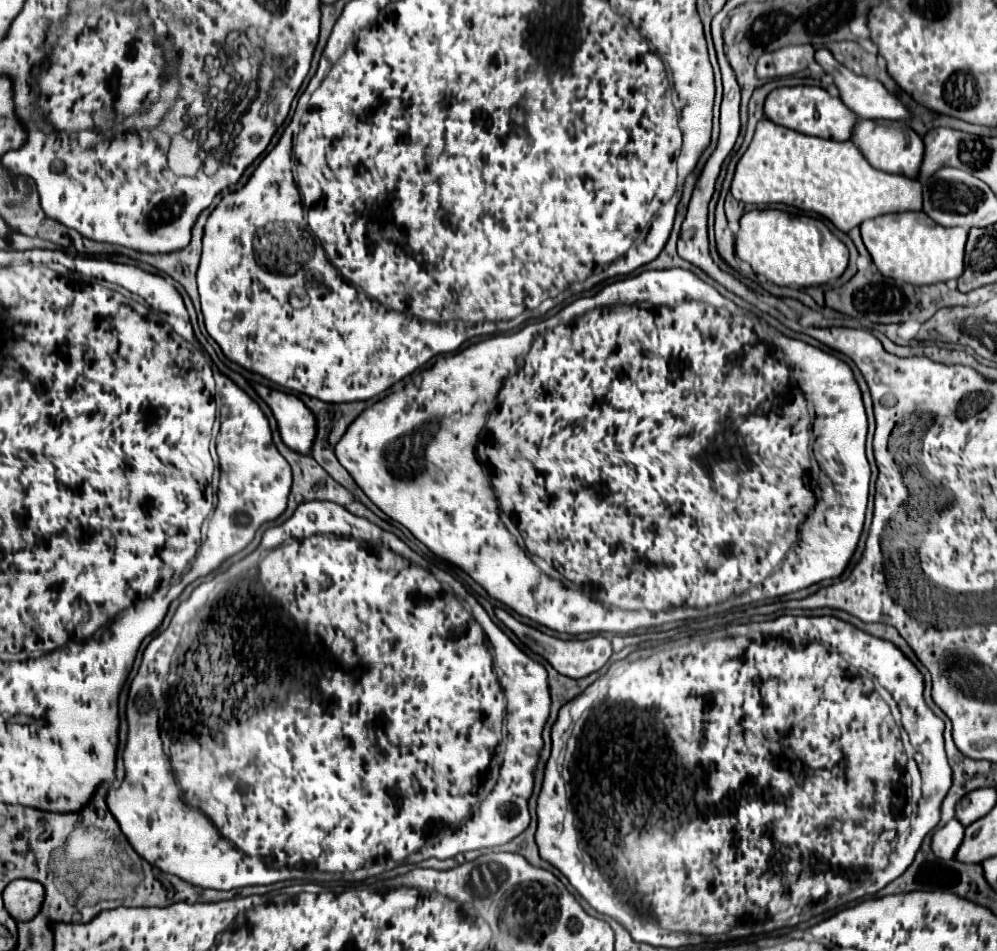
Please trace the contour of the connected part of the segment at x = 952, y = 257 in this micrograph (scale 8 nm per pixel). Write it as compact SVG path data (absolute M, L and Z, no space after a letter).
M902 212L870 218L860 226L860 230L876 268L886 278L924 286L958 278L964 270L966 228L944 228L932 222L924 212Z

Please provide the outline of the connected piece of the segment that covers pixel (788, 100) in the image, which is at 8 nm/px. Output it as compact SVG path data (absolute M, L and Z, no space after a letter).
M794 86L794 88L776 88L766 96L764 116L774 124L804 132L808 136L828 138L828 140L848 140L852 126L858 122L856 114L850 112L840 98L832 98L826 90L818 86Z

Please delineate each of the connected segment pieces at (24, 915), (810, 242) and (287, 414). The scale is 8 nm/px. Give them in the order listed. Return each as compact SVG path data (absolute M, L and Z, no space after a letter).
M14 880L2 892L4 906L16 922L32 920L44 902L44 886L34 880Z
M750 210L740 218L740 230L736 234L734 252L742 262L748 262L756 274L766 276L770 282L778 286L814 286L814 284L826 284L830 280L836 280L842 276L842 272L848 266L848 248L826 228L826 224L818 218L792 218L786 212L780 210Z
M250 382L250 384L260 394L260 398L270 406L286 446L290 446L300 454L308 454L308 446L312 446L314 434L316 434L314 414L294 394L270 390L256 382Z

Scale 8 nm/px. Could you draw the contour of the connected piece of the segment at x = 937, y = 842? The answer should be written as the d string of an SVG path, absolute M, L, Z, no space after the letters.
M950 820L944 828L932 836L932 852L942 860L952 860L964 838L964 826L958 820Z

